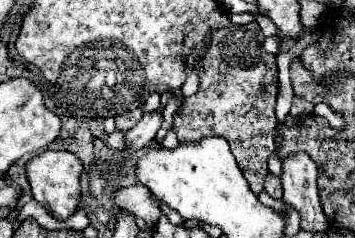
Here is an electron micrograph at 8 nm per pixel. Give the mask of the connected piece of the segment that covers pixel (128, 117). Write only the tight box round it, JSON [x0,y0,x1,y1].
[116,109,142,133]

